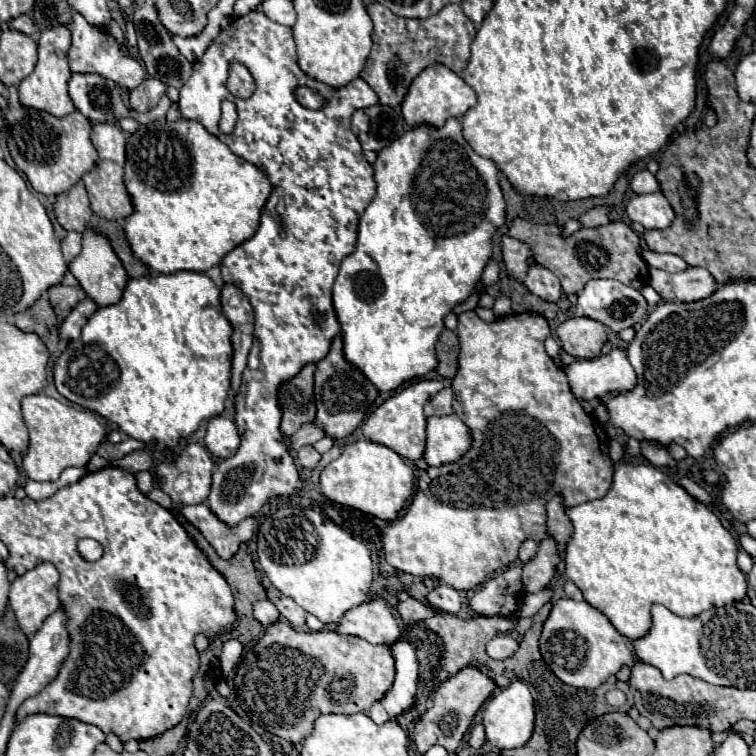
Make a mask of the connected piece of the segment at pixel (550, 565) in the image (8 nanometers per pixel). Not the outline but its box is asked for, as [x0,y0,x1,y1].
[523,535,561,593]

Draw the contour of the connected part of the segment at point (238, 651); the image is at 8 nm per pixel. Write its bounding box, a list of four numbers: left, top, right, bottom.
[221,637,243,675]

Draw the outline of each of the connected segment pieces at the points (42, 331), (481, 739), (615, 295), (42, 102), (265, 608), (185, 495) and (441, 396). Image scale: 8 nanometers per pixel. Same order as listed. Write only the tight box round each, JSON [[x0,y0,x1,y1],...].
[[15,293,57,337],[469,723,485,749],[575,279,647,333],[19,25,77,117],[253,599,279,627],[157,443,213,505],[425,387,453,417]]

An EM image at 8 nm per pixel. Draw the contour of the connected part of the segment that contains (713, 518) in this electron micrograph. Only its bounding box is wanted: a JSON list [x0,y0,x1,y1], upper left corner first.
[565,441,747,639]

